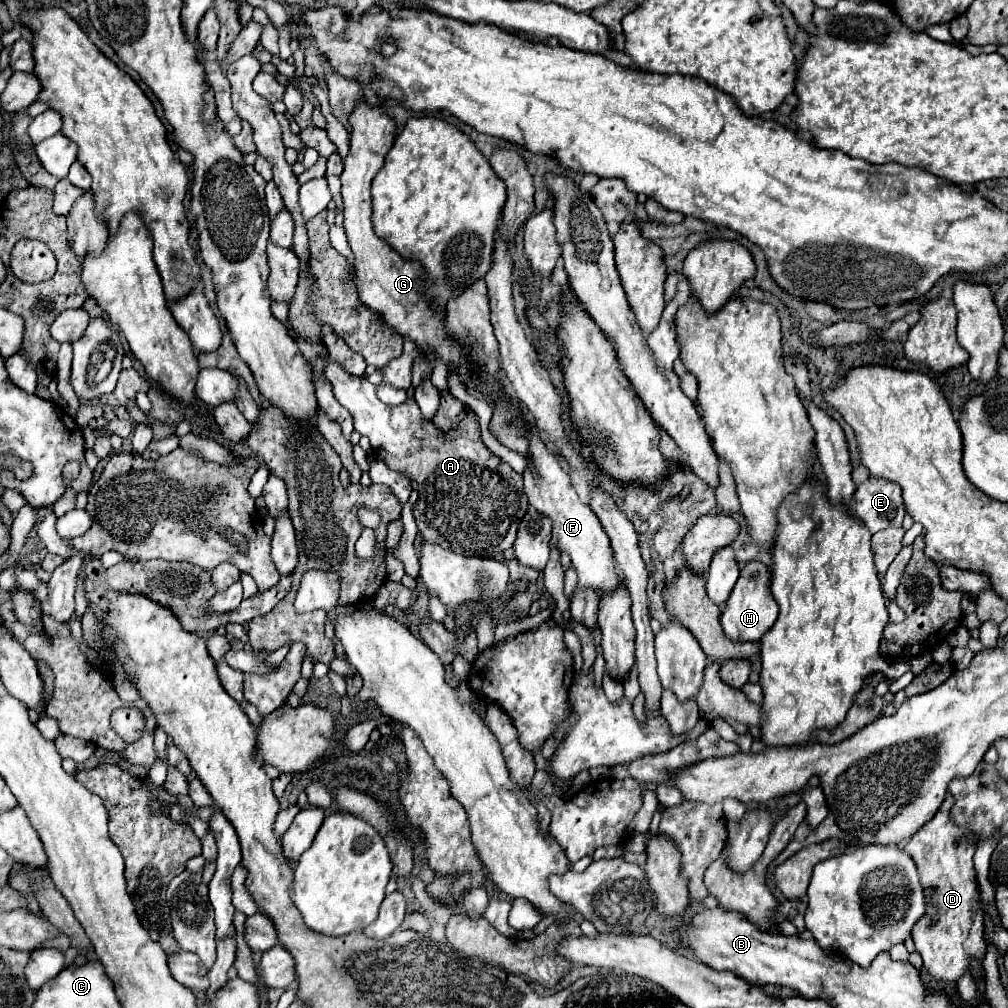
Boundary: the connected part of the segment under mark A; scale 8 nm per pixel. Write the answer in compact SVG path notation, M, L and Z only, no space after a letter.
M326 362L324 376L332 384L336 400L352 414L354 430L370 438L376 456L390 470L404 470L418 482L418 502L414 504L414 518L418 524L418 532L422 534L422 544L438 544L456 554L478 558L496 558L502 550L512 546L516 528L528 508L528 500L522 488L522 476L516 474L506 462L494 456L480 442L480 428L476 420L464 416L458 428L444 438L430 420L422 418L420 408L414 400L408 398L400 406L388 406L382 400L378 400L376 386L372 386L366 376L352 376L338 362Z

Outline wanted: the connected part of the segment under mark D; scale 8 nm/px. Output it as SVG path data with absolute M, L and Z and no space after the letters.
M946 794L936 816L924 824L904 846L904 852L912 856L920 882L924 886L926 902L930 902L930 918L922 916L912 930L914 946L924 960L924 968L944 982L956 982L964 972L968 972L968 960L982 960L986 952L984 942L984 920L982 902L978 900L978 882L972 864L976 850L974 836L962 832L954 820L950 820L950 808L954 806L954 796Z

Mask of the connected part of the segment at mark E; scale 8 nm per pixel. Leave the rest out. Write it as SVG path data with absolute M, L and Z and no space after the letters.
M870 478L854 492L854 514L864 520L870 534L890 526L902 526L904 518L902 490L884 478Z

